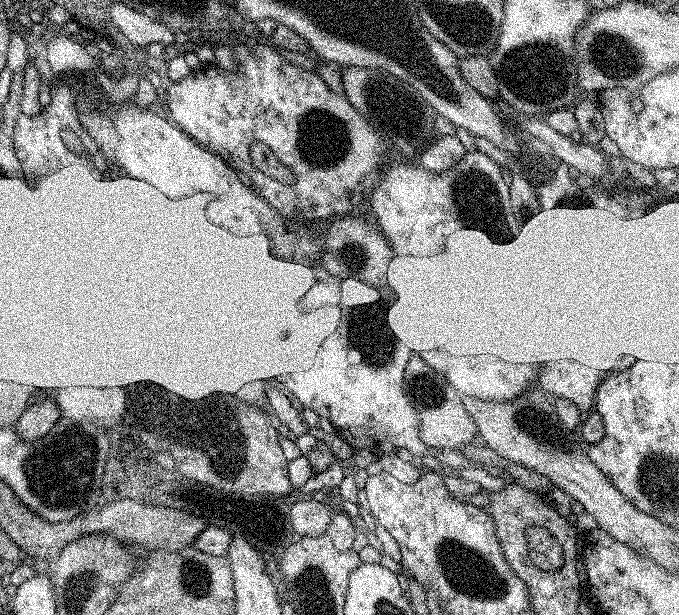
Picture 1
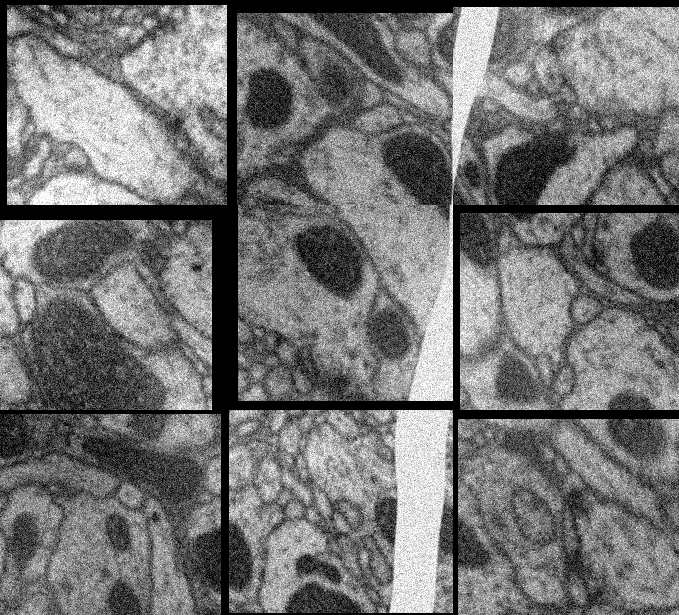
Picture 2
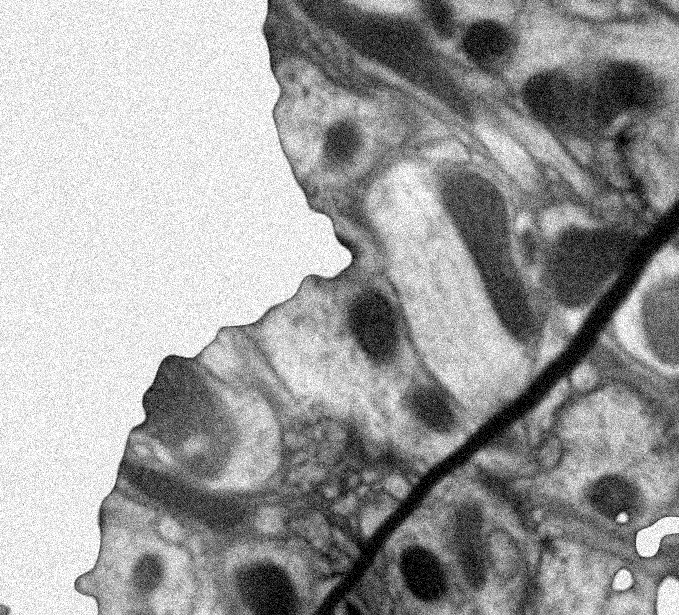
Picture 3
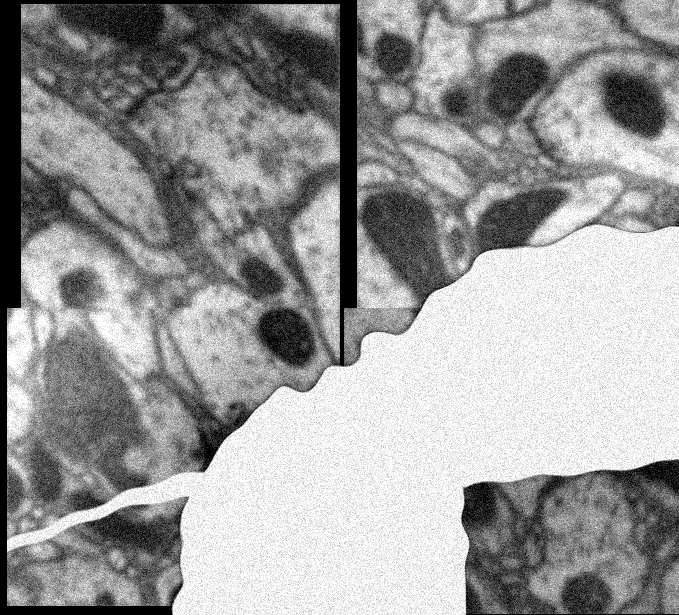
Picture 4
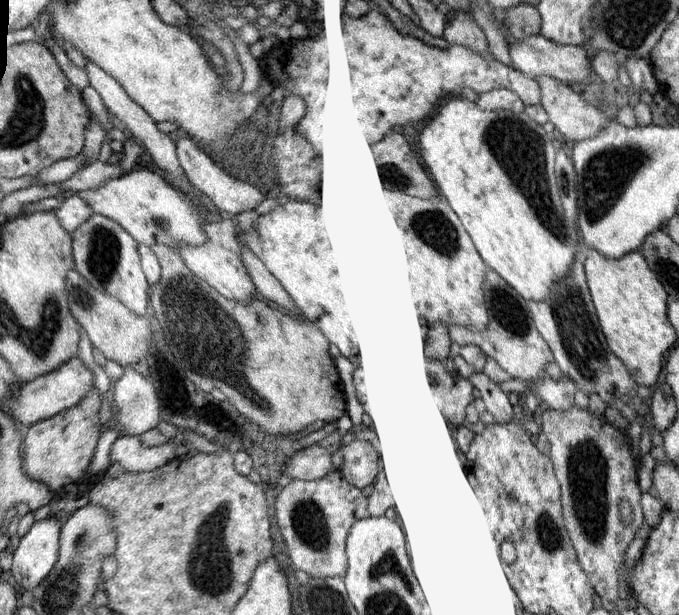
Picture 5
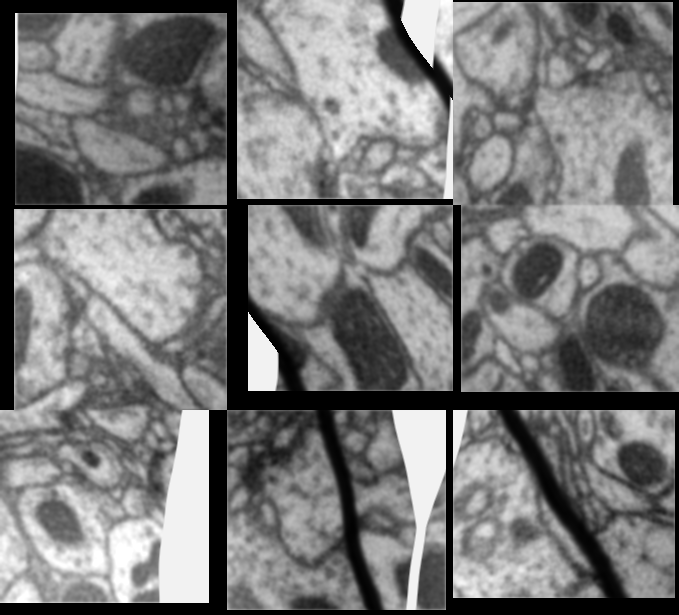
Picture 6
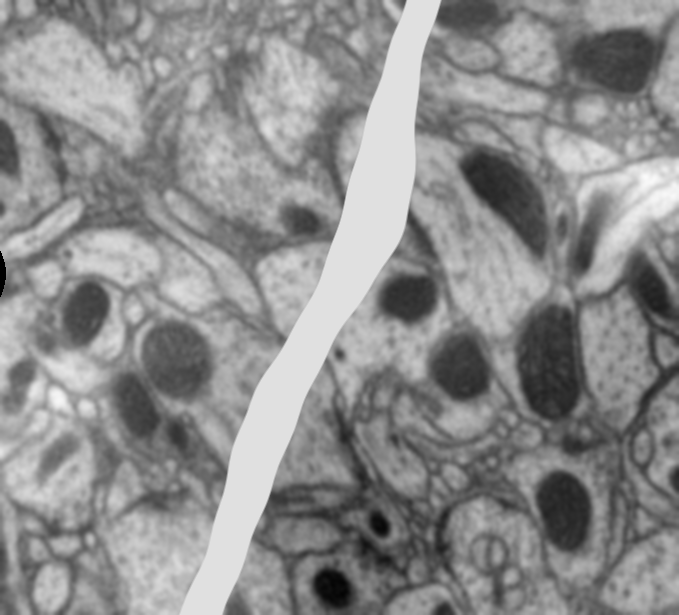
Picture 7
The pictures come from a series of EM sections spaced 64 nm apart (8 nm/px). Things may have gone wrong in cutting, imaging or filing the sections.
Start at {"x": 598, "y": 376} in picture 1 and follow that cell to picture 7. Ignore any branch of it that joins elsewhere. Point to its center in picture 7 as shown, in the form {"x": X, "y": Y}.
{"x": 615, "y": 336}

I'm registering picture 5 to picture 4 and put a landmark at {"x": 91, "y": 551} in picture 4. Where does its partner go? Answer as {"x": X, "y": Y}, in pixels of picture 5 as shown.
{"x": 216, "y": 456}

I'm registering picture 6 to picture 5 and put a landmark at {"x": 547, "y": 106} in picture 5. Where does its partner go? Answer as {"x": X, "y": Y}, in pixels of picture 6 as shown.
{"x": 79, "y": 142}

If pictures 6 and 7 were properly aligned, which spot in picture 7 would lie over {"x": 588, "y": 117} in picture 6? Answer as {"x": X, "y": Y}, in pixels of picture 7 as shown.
{"x": 154, "y": 539}

